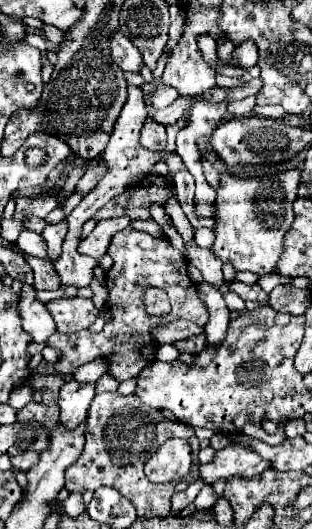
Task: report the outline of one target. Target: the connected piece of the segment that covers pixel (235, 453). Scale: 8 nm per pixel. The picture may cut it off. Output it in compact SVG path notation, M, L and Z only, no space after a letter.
M228 444L226 448L218 450L214 462L200 466L200 476L206 484L214 484L218 478L228 480L234 474L242 476L256 476L270 468L268 460L254 454L250 448L242 448L242 444Z

